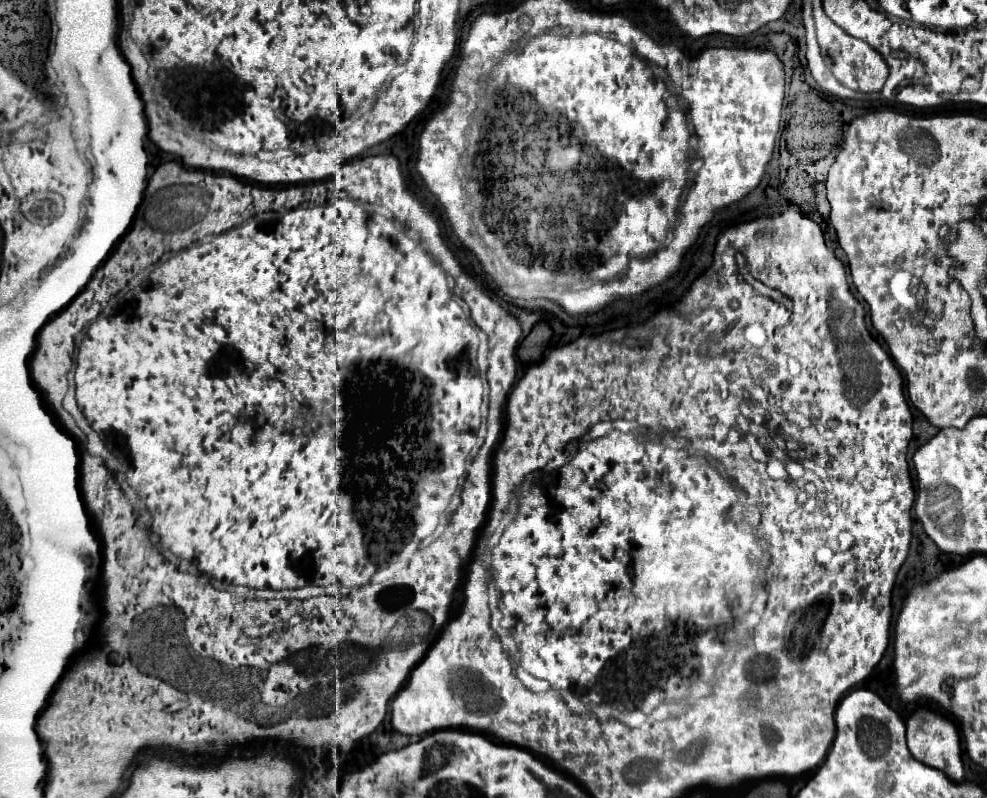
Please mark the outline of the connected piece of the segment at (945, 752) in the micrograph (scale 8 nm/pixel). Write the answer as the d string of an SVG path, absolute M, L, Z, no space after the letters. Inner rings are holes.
M917 708L907 720L907 746L909 746L909 752L915 756L915 760L919 760L935 770L943 770L943 774L955 782L963 780L961 742L959 742L957 728L955 728L955 724L945 720L941 714L927 710L927 708Z

